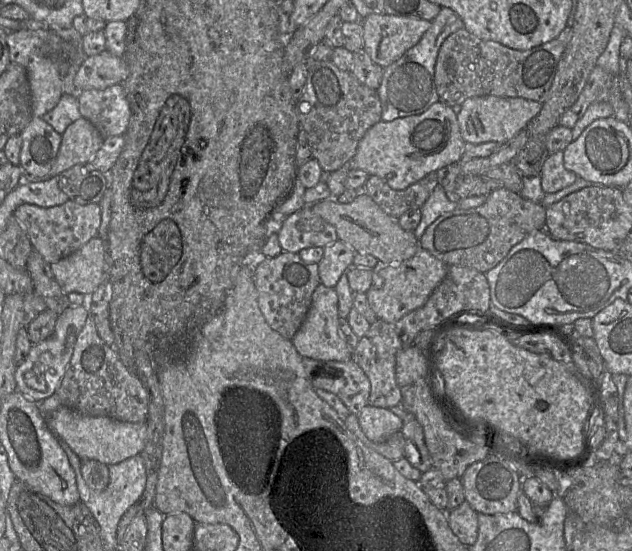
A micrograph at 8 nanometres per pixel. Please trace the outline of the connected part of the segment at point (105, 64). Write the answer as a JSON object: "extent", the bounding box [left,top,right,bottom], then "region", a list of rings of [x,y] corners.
{"extent":[75,50,128,90],"region":[[[104,50],[99,54],[84,57],[75,77],[78,90],[105,89],[116,83],[123,83],[128,76],[128,67],[122,56]]]}

